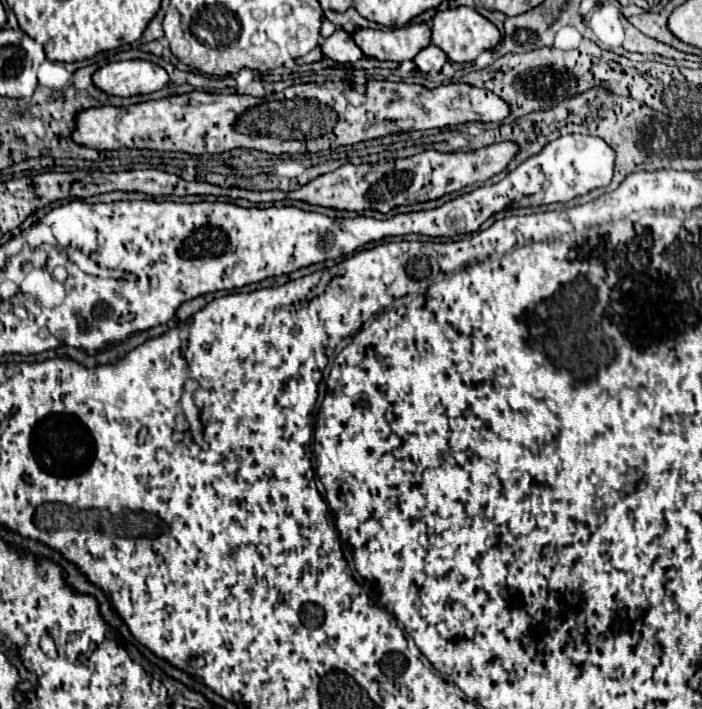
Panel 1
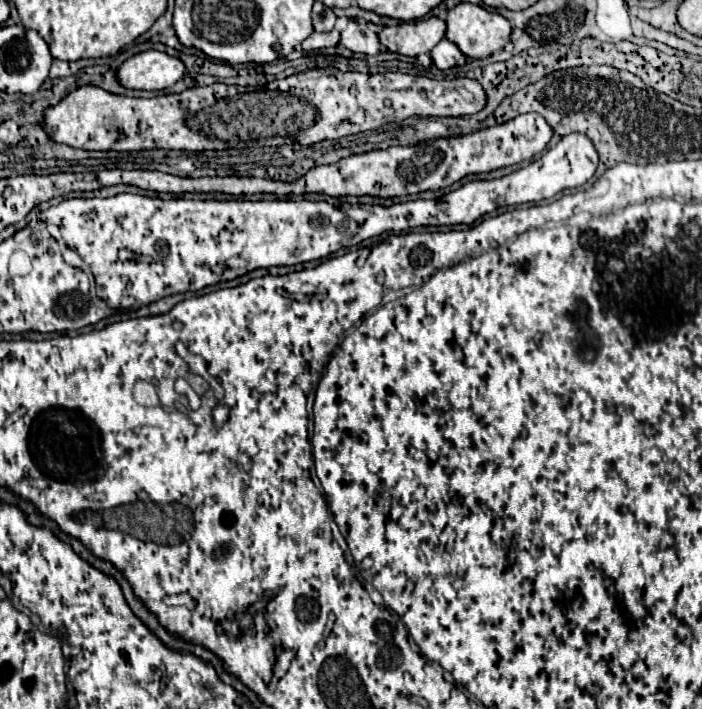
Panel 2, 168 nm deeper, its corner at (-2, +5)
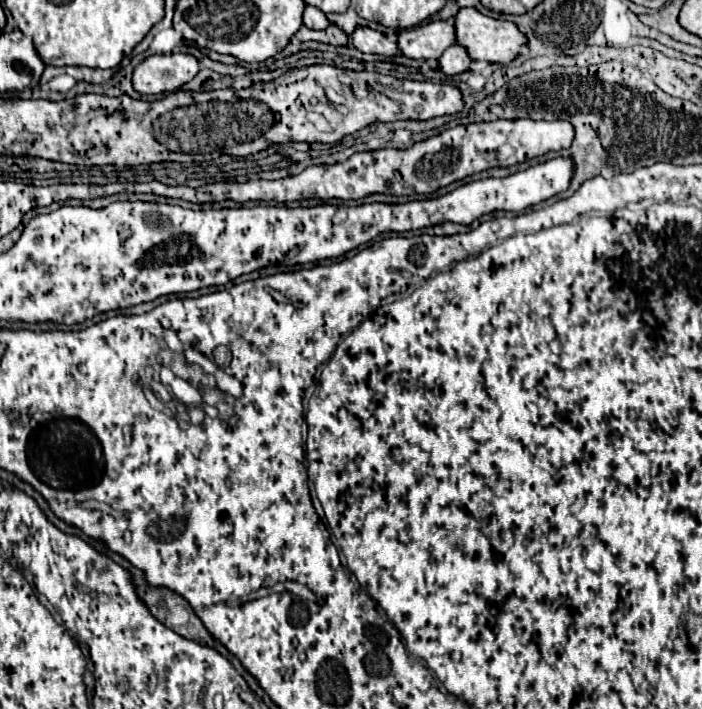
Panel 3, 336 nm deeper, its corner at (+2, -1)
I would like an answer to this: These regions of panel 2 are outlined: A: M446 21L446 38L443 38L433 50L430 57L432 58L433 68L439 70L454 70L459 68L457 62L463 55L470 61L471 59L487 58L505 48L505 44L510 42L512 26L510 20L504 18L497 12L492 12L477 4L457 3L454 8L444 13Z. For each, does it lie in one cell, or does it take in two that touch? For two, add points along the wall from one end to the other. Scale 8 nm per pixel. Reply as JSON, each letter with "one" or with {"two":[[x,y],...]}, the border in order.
{"A":{"two":[[446,36],[455,44],[464,54]]}}

